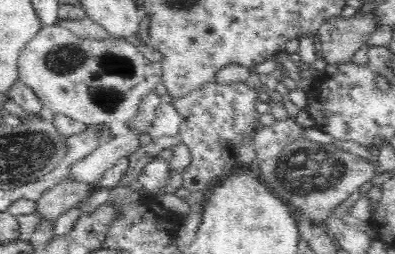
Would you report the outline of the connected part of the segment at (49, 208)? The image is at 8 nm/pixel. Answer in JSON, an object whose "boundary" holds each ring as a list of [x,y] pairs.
{"boundary":[[[64,179],[37,200],[35,213],[40,220],[56,222],[70,208],[78,206],[78,203],[87,198],[92,191],[94,191],[93,187]]]}

